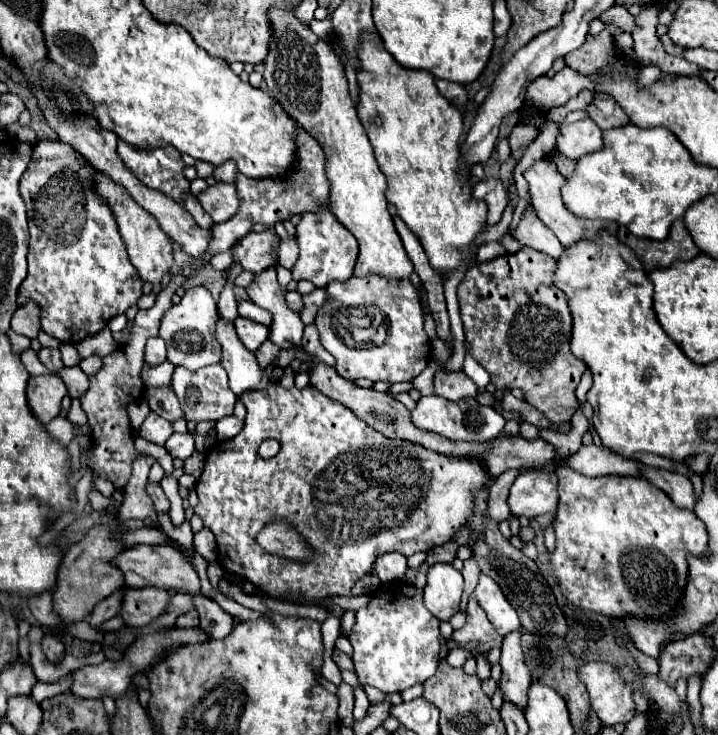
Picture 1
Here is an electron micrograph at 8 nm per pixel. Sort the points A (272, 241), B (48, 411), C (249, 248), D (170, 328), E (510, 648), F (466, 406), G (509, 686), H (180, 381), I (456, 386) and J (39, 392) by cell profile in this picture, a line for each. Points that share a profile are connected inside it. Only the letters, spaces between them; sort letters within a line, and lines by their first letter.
A C
B J
D
E G
F
H
I

